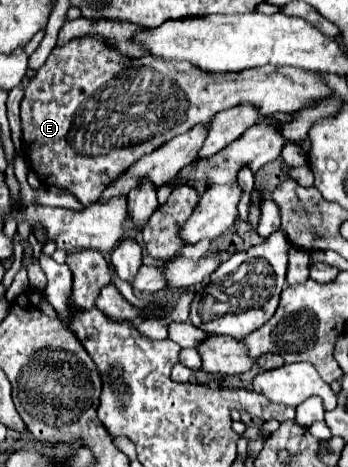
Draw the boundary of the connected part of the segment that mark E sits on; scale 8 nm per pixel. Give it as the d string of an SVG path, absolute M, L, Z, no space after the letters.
M92 35L74 39L64 47L54 47L44 67L36 71L20 103L22 137L30 167L44 185L68 189L84 205L92 205L98 201L104 187L142 155L158 149L172 137L186 133L198 123L208 123L224 109L248 103L262 115L272 115L278 111L292 113L328 95L332 95L332 91L318 79L318 73L296 67L264 65L238 73L204 73L186 61L164 61L152 55L140 59L124 57L112 51L98 35Z

